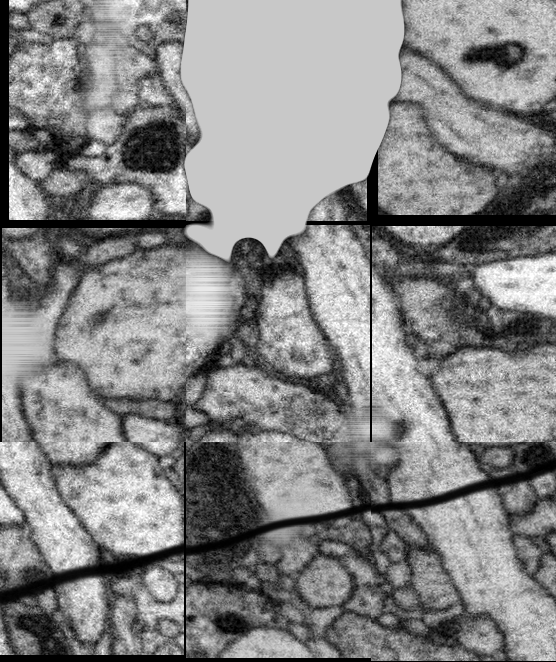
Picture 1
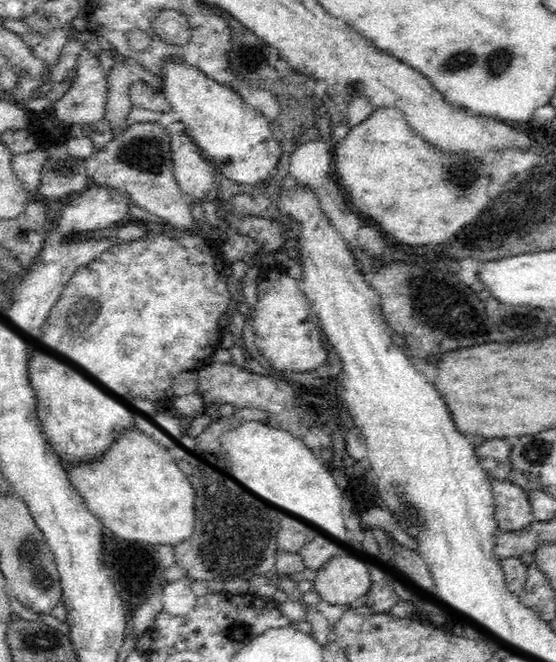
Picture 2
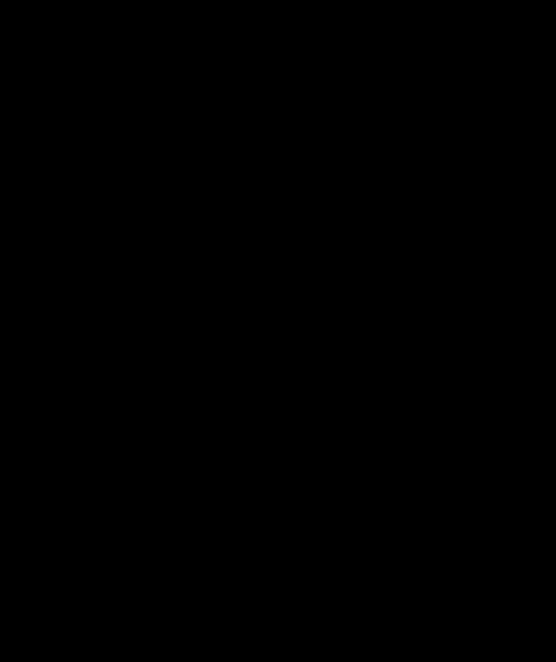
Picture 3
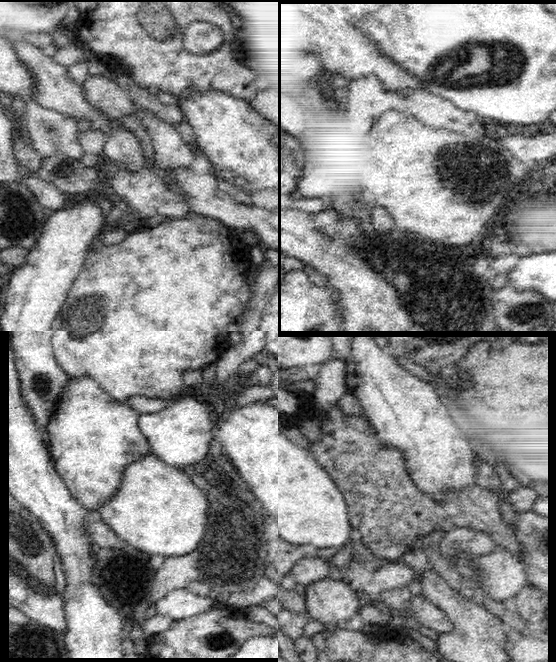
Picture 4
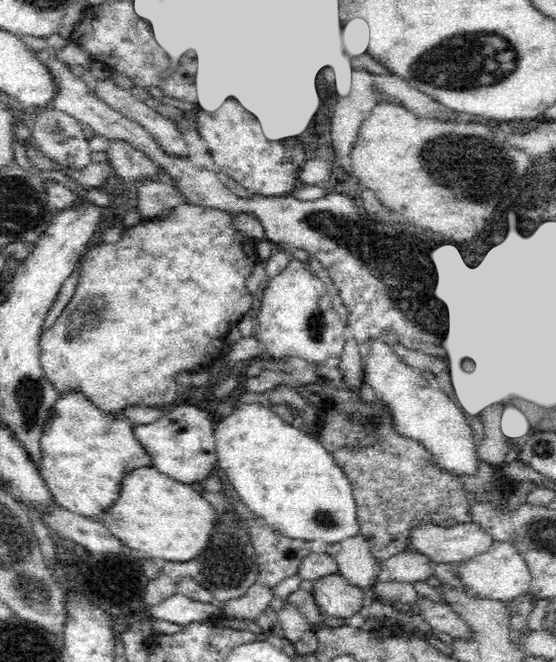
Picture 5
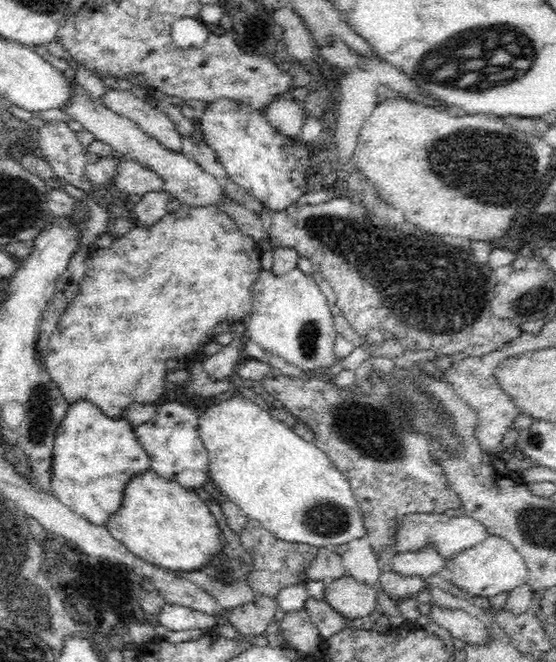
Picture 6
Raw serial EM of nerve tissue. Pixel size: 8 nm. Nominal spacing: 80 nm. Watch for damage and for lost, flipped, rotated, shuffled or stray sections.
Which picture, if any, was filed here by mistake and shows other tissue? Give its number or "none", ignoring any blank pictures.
none

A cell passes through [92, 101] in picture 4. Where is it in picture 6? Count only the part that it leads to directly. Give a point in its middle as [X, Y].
[153, 122]

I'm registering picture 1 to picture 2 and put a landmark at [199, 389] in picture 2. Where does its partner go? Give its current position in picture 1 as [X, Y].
[206, 395]

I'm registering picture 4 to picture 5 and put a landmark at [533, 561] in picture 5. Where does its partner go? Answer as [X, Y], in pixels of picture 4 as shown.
[524, 565]

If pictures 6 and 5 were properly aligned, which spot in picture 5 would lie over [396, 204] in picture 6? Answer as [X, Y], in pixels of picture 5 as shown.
[392, 200]

